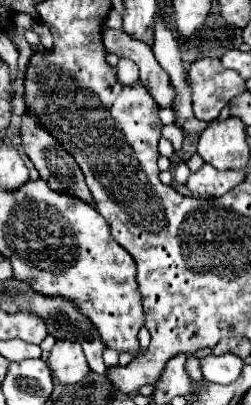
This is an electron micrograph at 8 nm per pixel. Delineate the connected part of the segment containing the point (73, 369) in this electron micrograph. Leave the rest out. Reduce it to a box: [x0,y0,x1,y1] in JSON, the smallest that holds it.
[48,339,90,385]

